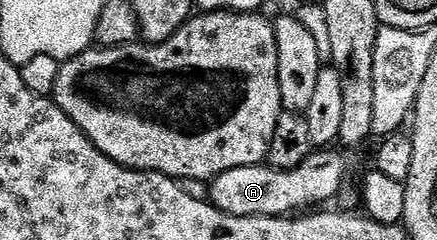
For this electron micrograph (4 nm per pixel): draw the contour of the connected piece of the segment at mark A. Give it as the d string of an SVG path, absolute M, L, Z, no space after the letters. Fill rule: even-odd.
M316 150L292 171L281 171L270 165L229 169L210 180L209 202L233 217L287 217L316 205L330 204L327 202L342 189L347 179L347 159L342 150L335 150Z

